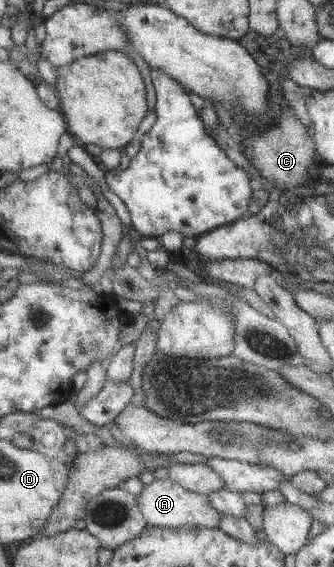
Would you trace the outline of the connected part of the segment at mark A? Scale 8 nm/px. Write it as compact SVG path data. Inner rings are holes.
M155 478L150 484L143 487L136 501L148 525L153 527L180 528L193 525L199 528L218 528L221 515L213 506L208 495L194 493L168 479Z

